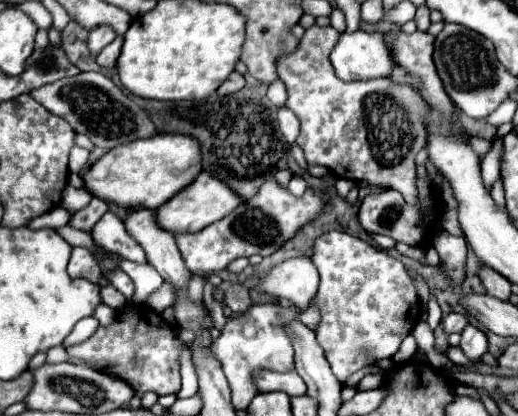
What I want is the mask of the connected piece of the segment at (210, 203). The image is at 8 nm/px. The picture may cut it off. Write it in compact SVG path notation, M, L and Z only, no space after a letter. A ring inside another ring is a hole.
M202 172L188 188L184 188L174 198L170 198L166 204L162 204L156 210L156 214L158 214L160 226L170 230L172 234L198 232L198 230L206 228L208 224L222 220L226 214L230 214L242 202L244 202L244 198L238 198L238 194L234 194L234 190L230 190L230 186L226 186L226 182L222 182L220 178L216 178L210 172Z

